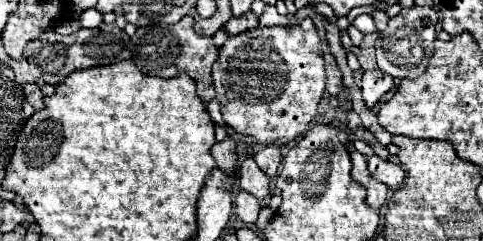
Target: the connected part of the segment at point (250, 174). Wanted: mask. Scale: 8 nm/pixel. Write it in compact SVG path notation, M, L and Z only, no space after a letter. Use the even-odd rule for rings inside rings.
M249 156L243 160L239 168L239 180L241 190L253 194L257 200L267 200L269 196L269 176L255 164L255 160Z

